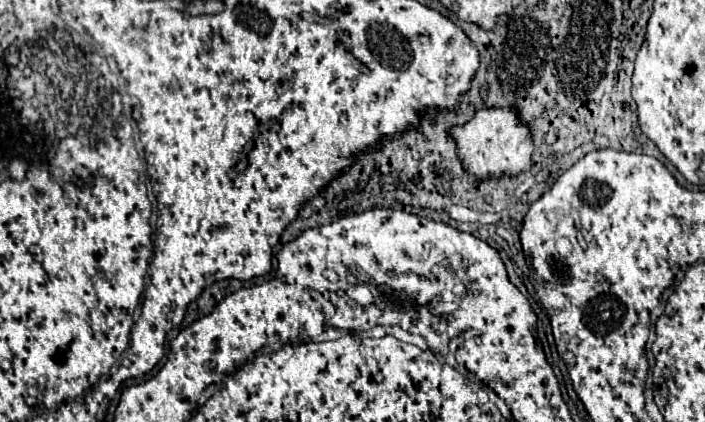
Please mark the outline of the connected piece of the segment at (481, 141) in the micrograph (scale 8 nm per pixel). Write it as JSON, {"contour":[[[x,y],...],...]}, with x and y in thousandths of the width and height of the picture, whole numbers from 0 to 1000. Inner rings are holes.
{"contour":[[[681,258],[672,282],[655,301],[644,301],[641,325],[650,344],[650,372],[655,377],[661,405],[678,424],[735,415],[752,400],[755,334],[752,306],[743,301],[726,258]]]}

